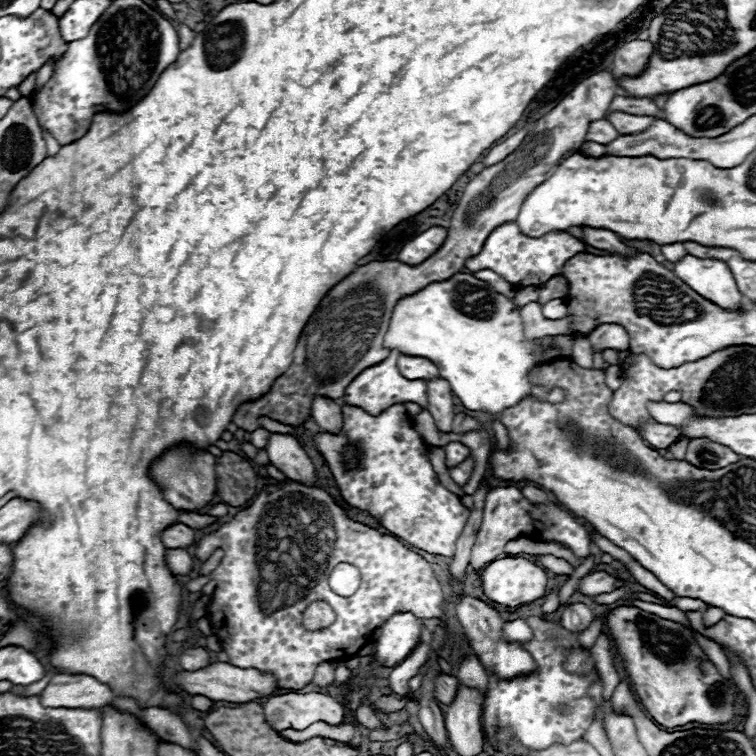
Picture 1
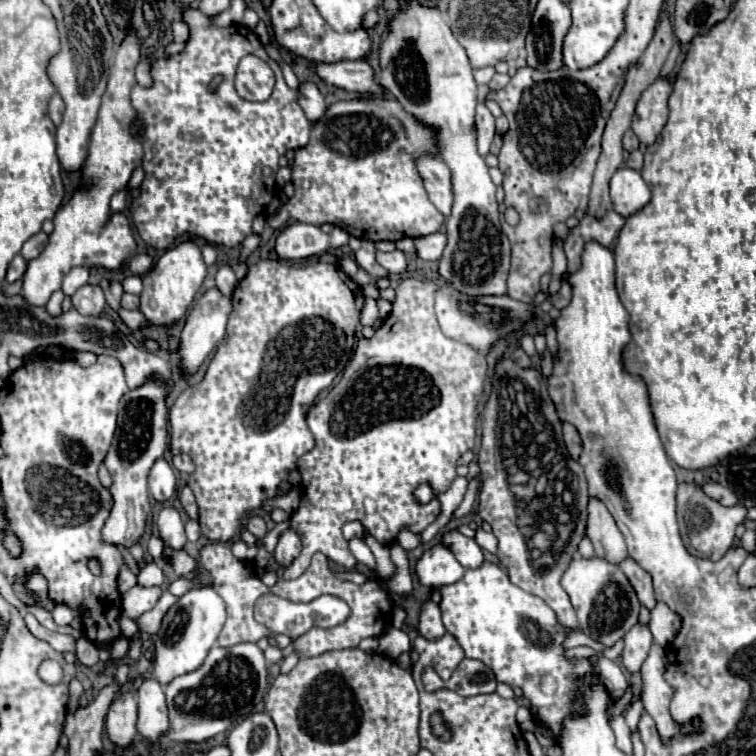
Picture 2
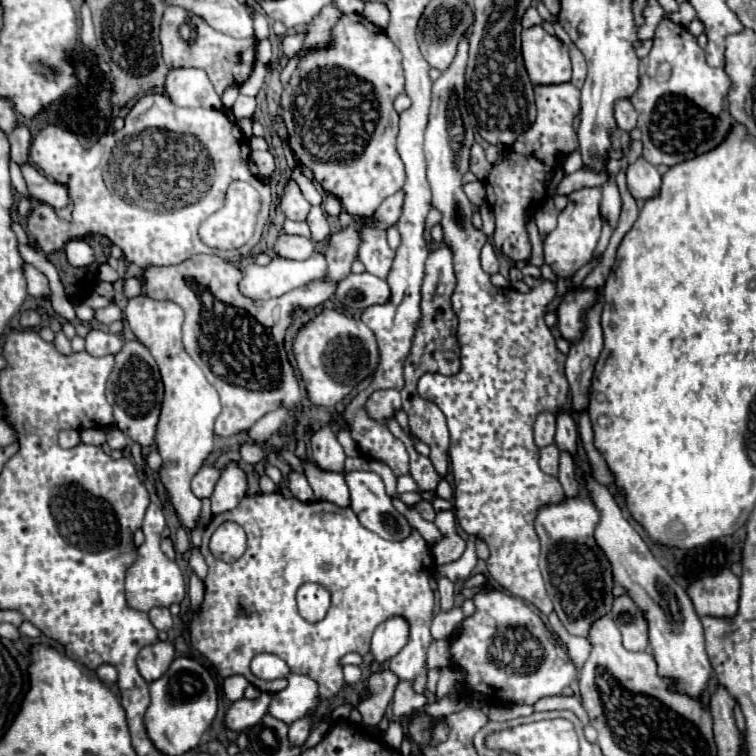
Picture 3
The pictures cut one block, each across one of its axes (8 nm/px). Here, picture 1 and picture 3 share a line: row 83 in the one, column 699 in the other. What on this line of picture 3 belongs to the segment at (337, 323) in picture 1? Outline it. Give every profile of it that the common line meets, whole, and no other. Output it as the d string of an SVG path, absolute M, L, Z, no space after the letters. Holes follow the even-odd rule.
M722 570L716 576L706 576L690 584L688 596L698 616L734 618L740 600L740 580L730 570Z

